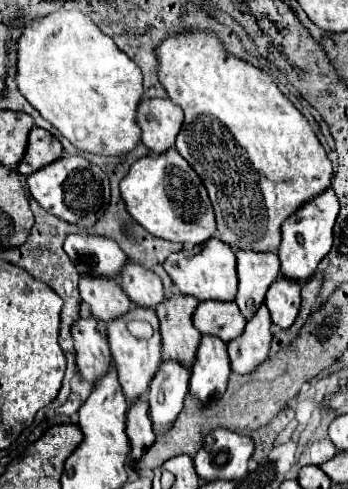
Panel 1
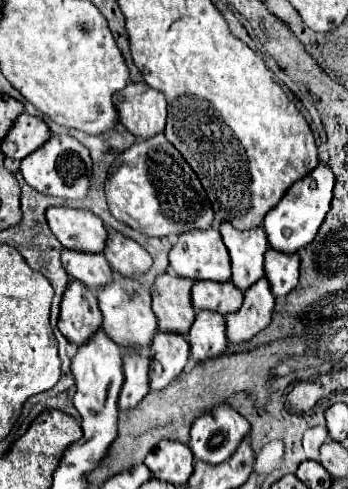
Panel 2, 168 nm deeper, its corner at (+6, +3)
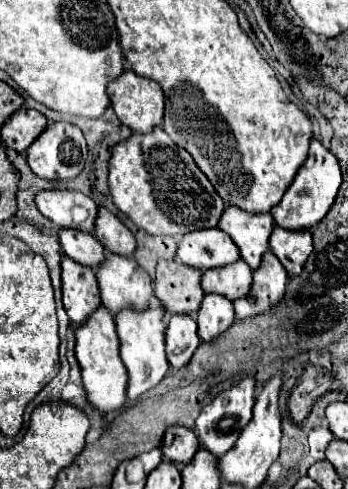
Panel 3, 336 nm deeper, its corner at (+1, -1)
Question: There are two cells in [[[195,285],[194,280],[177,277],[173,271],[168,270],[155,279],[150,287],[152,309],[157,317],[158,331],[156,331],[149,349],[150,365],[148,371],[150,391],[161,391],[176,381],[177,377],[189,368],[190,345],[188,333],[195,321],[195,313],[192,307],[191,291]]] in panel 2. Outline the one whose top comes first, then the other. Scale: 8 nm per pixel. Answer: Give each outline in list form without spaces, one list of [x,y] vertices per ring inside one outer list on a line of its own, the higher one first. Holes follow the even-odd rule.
[[[170,270],[155,279],[149,291],[158,331],[188,335],[197,313],[192,307],[193,285],[194,280],[177,277]]]
[[[156,331],[149,349],[150,391],[161,391],[189,368],[190,345],[187,336]]]

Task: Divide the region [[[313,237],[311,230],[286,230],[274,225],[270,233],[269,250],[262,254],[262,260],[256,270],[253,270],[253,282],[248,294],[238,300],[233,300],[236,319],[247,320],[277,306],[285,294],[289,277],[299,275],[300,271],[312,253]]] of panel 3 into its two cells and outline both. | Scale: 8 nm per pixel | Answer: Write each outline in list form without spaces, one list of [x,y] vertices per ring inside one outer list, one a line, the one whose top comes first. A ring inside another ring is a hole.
[[[274,225],[270,233],[269,250],[276,255],[289,277],[299,275],[312,249],[311,230],[286,230]]]
[[[267,250],[262,254],[262,260],[256,270],[253,270],[253,282],[251,283],[248,294],[238,300],[233,300],[233,307],[236,314],[236,319],[247,320],[253,316],[266,312],[272,307],[277,306],[282,301],[285,294],[286,284],[289,280],[289,274],[273,251]]]

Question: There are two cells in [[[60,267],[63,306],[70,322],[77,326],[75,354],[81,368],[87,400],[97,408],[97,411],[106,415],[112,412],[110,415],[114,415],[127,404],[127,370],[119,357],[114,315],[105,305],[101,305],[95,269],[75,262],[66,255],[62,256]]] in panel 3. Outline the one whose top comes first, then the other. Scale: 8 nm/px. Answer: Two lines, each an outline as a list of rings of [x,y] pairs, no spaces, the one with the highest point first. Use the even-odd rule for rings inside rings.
[[[66,255],[62,256],[60,267],[63,306],[70,322],[77,326],[101,305],[95,269]]]
[[[100,305],[86,320],[77,325],[75,336],[75,354],[81,368],[87,400],[103,414],[109,415],[108,412],[112,412],[110,415],[116,414],[123,405],[127,404],[127,370],[119,357],[114,315],[105,305]]]

